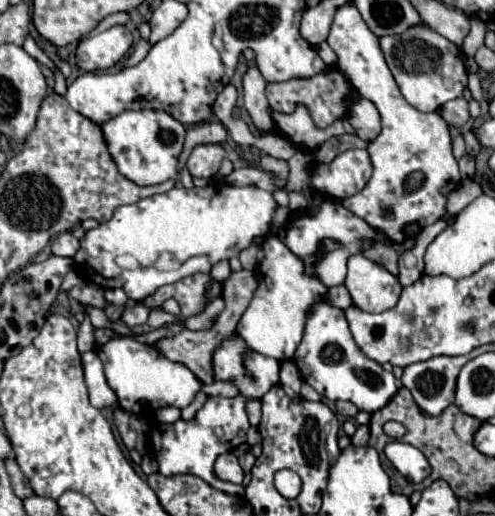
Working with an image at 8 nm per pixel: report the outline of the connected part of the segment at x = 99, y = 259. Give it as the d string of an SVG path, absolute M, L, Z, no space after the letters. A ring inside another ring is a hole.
M209 184L205 188L171 188L165 194L143 198L141 202L119 206L109 222L89 230L81 240L81 248L75 254L77 270L89 274L89 278L101 288L123 288L125 294L141 302L153 296L157 288L173 284L185 276L203 272L209 274L211 266L219 260L231 260L245 250L255 236L267 236L275 200L271 192L255 186L219 186ZM171 252L179 262L197 256L197 268L177 268L161 272L153 266L159 254ZM121 256L131 256L129 268L119 266Z

